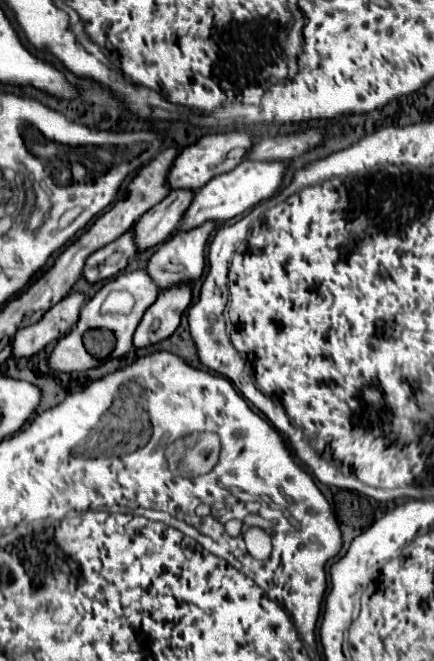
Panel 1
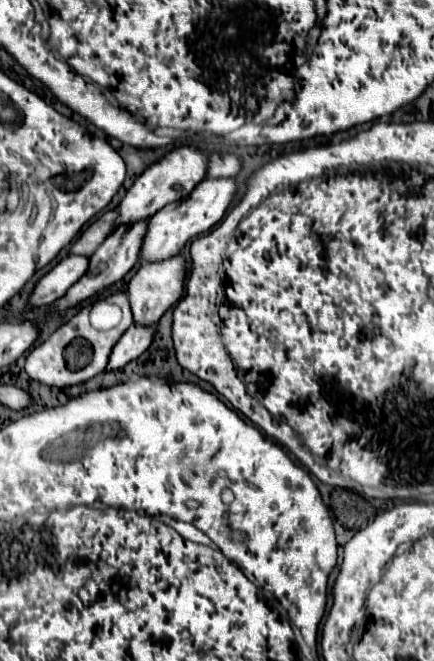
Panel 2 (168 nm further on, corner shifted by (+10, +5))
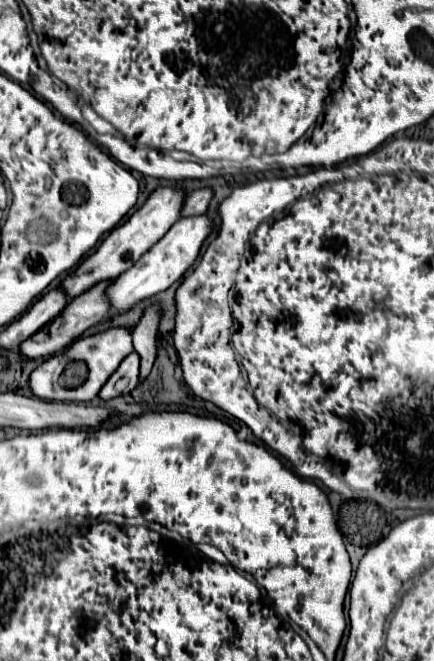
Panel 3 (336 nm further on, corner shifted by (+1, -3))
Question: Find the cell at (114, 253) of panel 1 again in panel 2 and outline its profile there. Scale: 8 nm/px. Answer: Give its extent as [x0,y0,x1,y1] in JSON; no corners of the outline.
[28,254,88,308]

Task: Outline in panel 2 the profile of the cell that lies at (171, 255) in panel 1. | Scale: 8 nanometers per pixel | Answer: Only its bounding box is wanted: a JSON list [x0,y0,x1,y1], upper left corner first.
[128,256,186,326]

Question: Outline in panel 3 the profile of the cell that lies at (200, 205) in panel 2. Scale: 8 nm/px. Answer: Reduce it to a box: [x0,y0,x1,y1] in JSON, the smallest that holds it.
[109,214,213,312]

